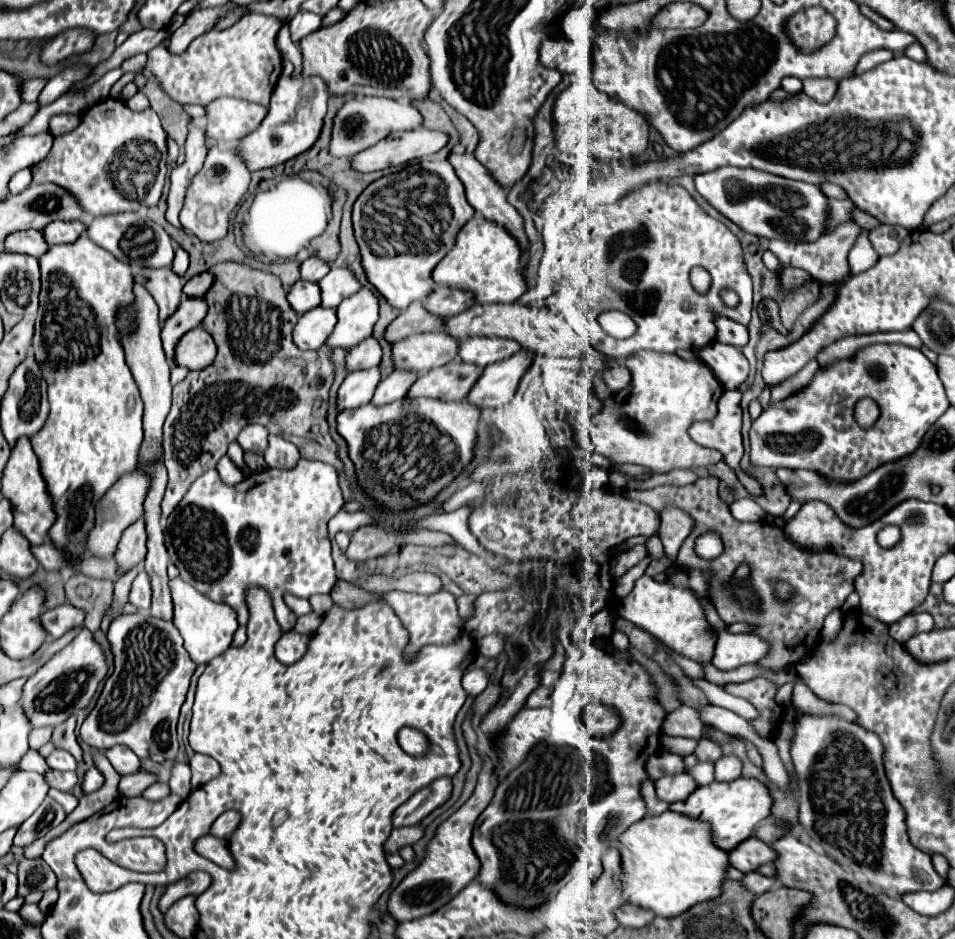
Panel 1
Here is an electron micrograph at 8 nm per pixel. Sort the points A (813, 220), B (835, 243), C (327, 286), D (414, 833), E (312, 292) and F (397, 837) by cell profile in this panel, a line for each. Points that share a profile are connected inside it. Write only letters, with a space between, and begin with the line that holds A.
A
B
C
D F
E

